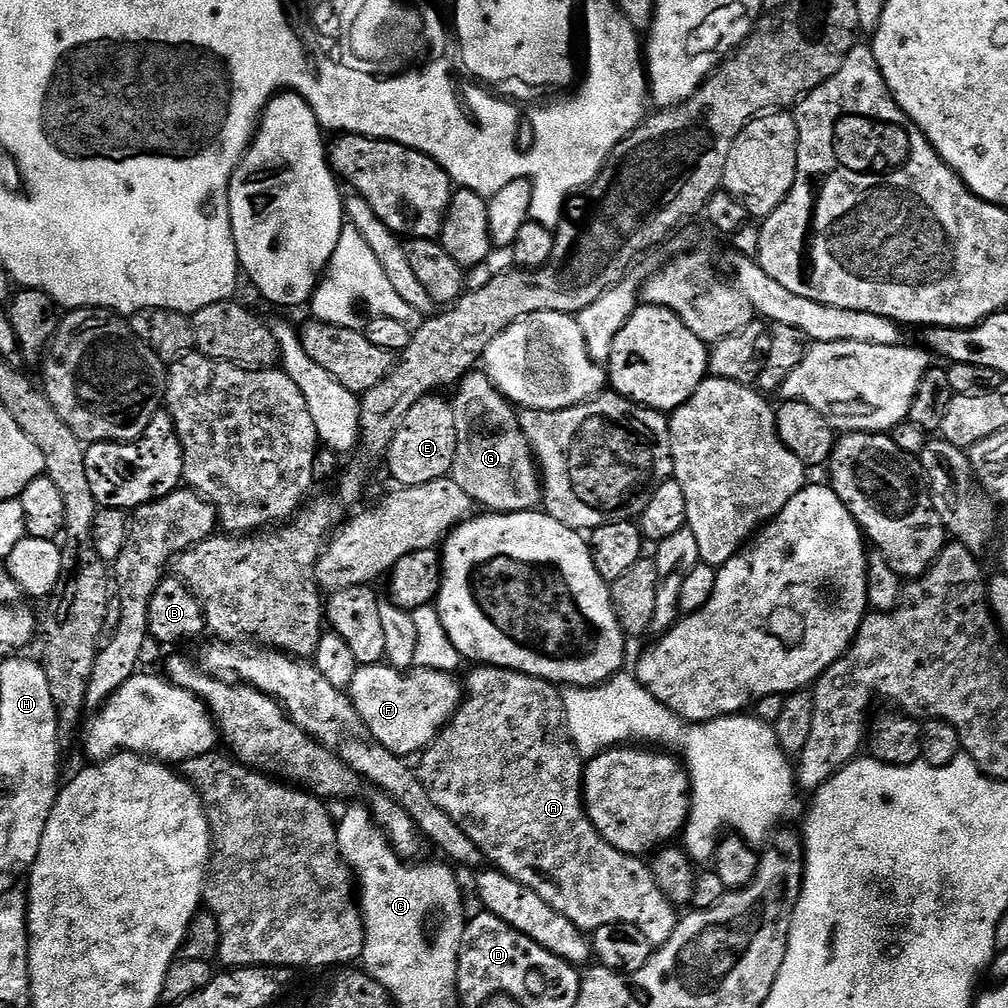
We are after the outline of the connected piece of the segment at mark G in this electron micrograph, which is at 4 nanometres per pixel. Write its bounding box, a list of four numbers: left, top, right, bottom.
[450,370,542,512]

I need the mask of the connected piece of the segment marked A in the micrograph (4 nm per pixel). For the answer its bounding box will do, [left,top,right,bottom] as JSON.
[418,666,677,946]

